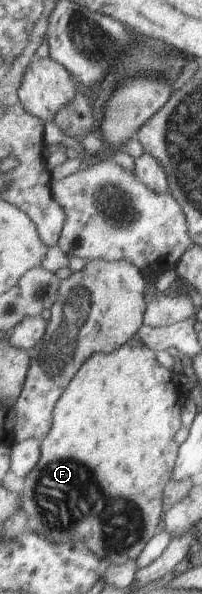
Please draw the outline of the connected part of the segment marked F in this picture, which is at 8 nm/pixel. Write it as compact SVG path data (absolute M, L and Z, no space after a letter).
M137 336L124 344L119 350L107 353L95 353L75 375L65 394L59 399L54 410L54 426L42 441L42 455L37 466L24 479L24 488L20 493L21 508L28 516L28 531L40 534L55 544L83 541L101 561L110 564L126 565L139 558L149 540L159 532L161 516L167 508L164 506L163 493L167 483L173 478L173 470L178 462L180 444L176 441L181 428L181 406L176 386L169 386L173 380L173 371L157 362L155 351L149 348Z

